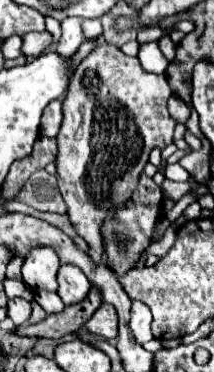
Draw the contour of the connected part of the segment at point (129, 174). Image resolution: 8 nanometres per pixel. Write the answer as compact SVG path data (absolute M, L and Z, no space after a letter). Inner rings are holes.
M101 43L89 53L75 69L73 79L69 83L67 97L63 101L63 123L57 135L57 177L59 189L67 203L67 215L73 223L79 237L85 239L89 251L85 251L95 265L103 263L101 251L101 221L113 213L115 205L131 199L133 189L137 187L139 175L149 159L151 149L167 147L173 143L173 131L177 121L167 111L167 101L171 97L169 83L165 75L149 73L141 67L137 57L125 55L119 47Z

